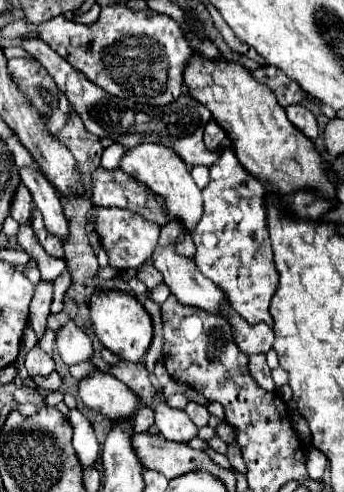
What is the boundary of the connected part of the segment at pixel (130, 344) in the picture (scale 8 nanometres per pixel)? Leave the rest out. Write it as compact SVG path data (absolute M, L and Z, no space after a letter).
M97 290L89 300L89 310L91 330L107 350L129 362L143 360L143 354L147 352L153 338L153 326L151 316L145 312L145 308L137 302L135 296L119 290Z

